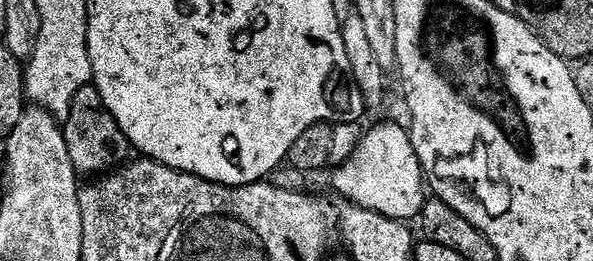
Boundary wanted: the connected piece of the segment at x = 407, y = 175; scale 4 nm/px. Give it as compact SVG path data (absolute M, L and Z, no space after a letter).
M376 125L363 134L358 147L335 170L332 185L344 196L345 202L366 211L378 211L395 221L405 223L419 218L426 200L426 178L414 151L412 134L400 125Z

